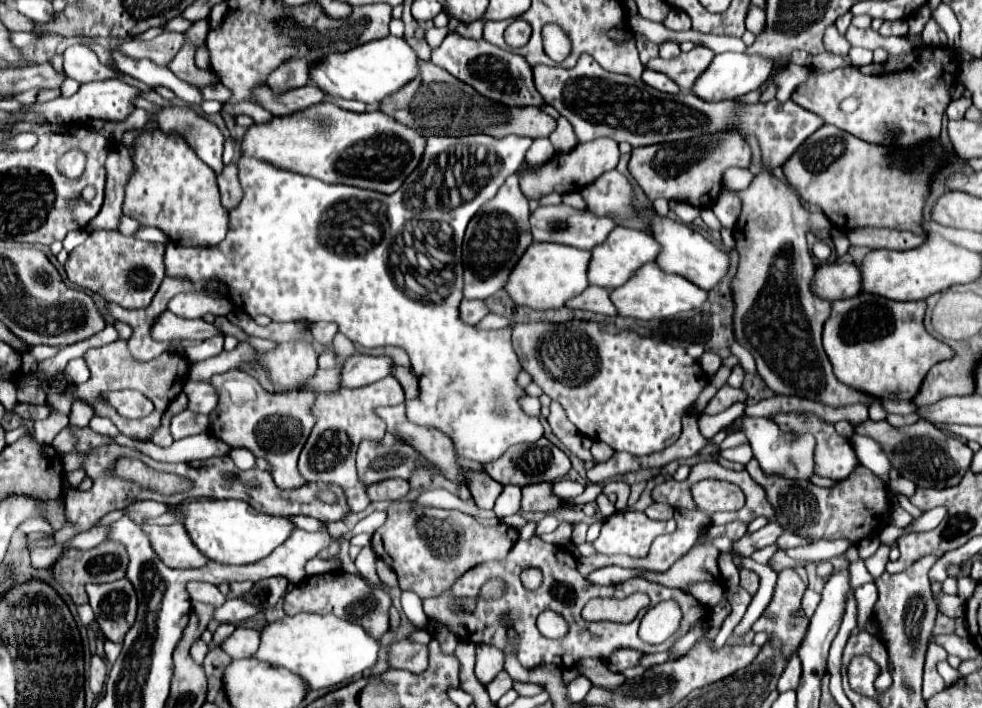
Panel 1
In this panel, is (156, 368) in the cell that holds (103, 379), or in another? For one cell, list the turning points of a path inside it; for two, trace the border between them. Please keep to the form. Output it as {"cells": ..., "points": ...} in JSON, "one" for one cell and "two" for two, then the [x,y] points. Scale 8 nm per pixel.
{"cells":"one","points":[[129,371]]}

